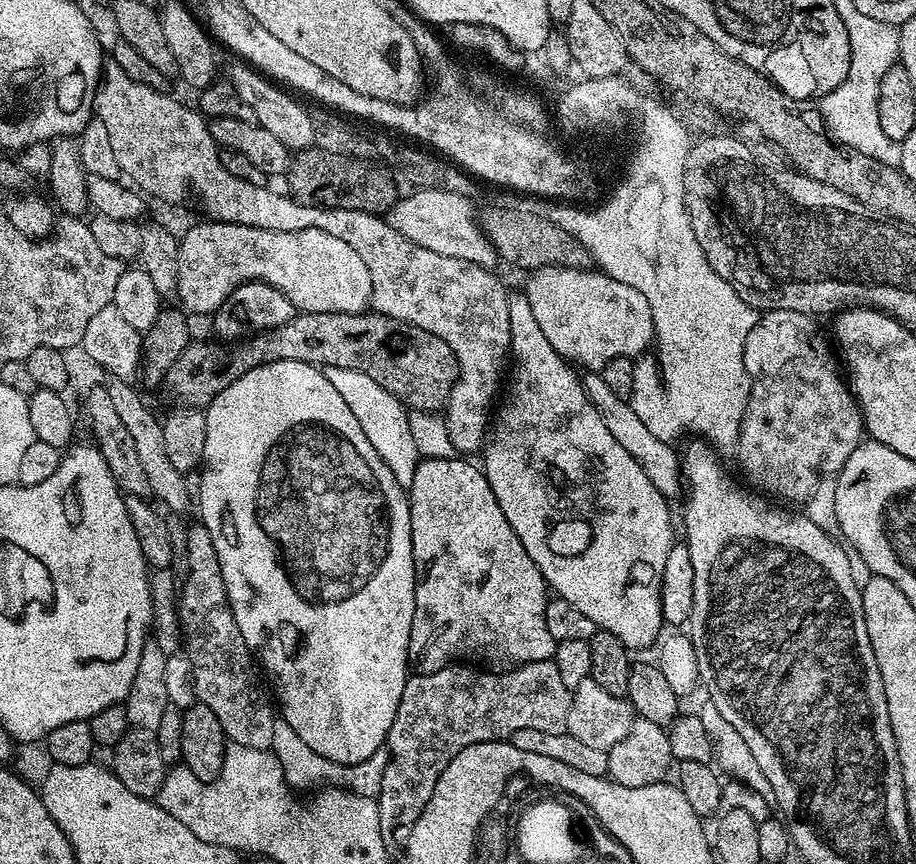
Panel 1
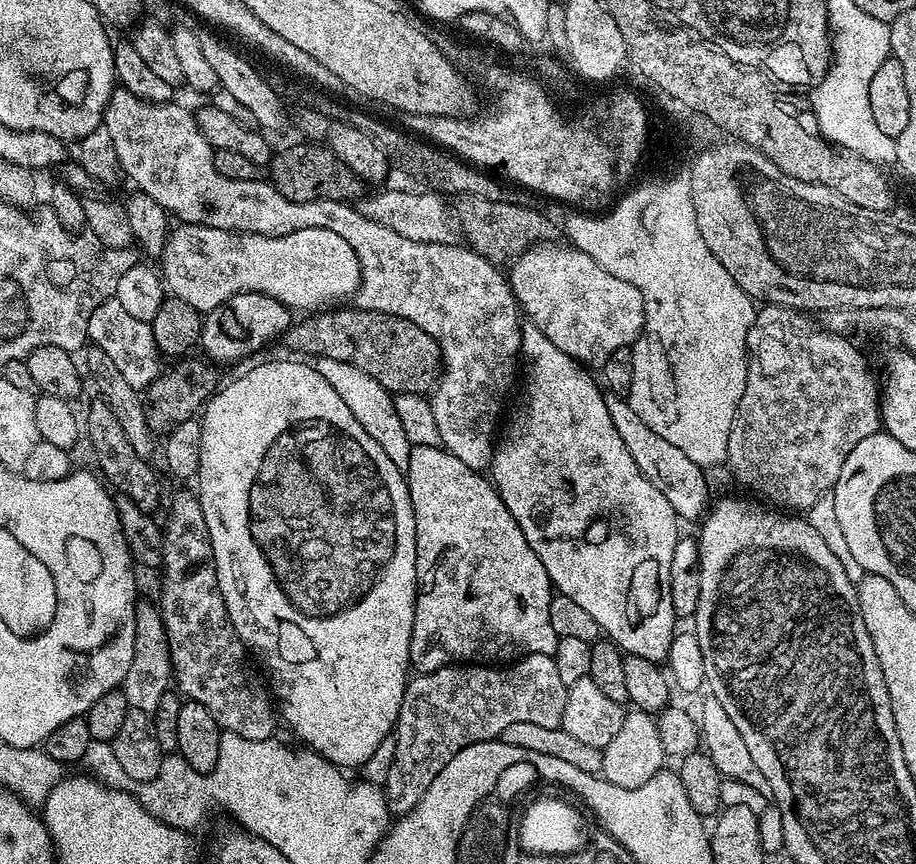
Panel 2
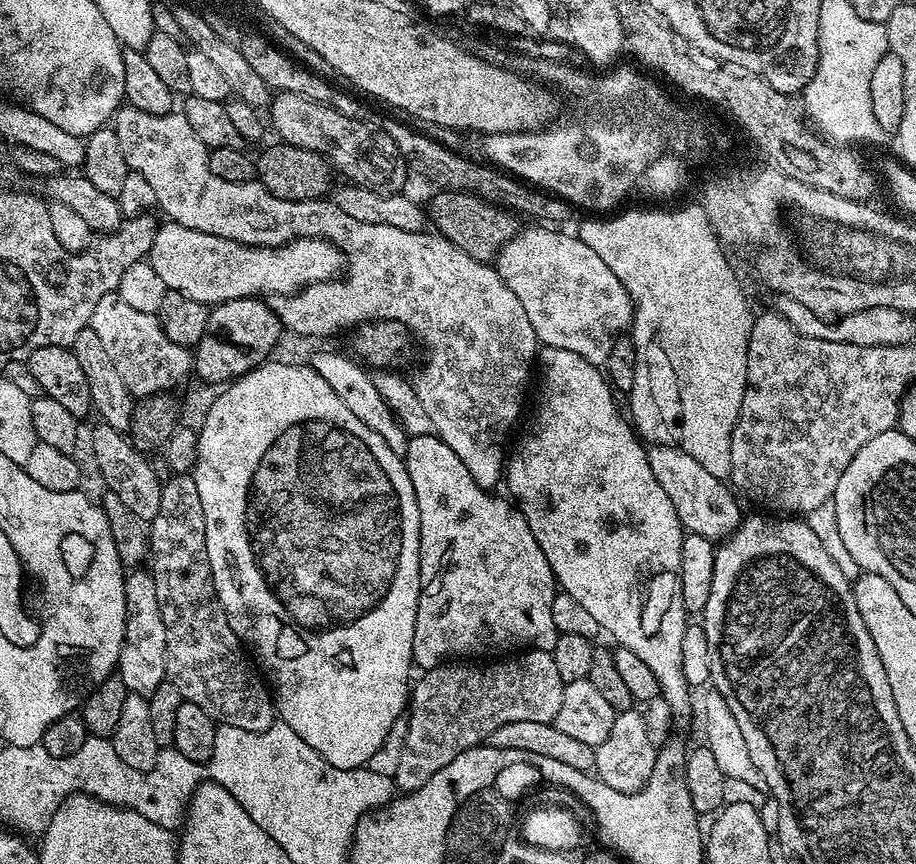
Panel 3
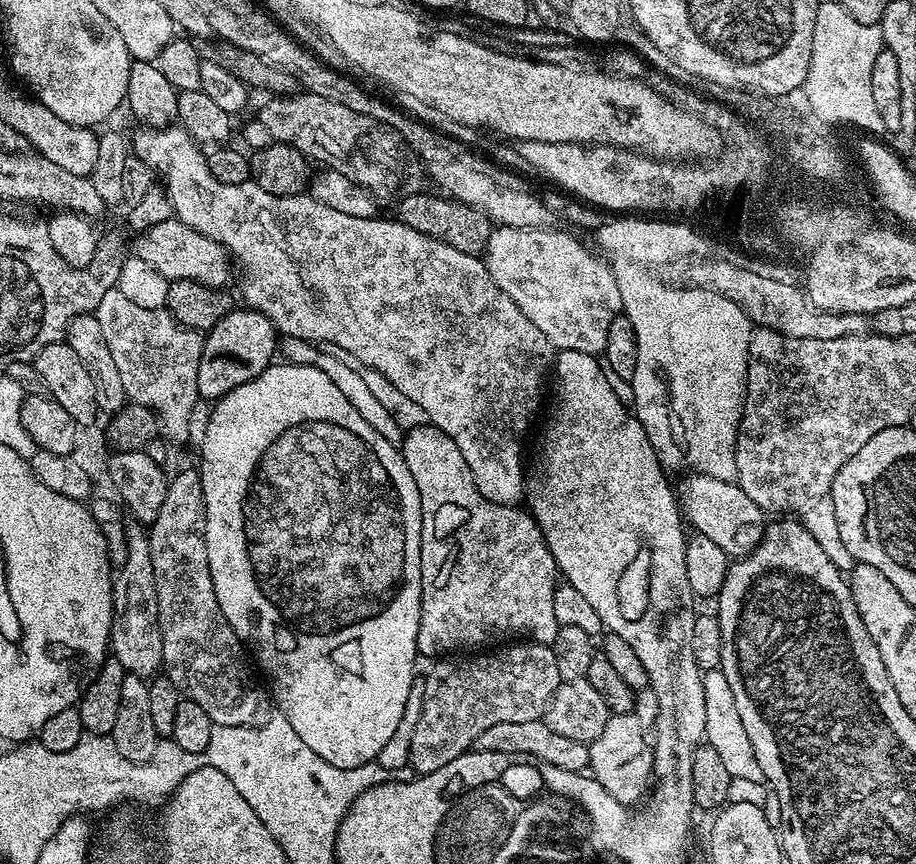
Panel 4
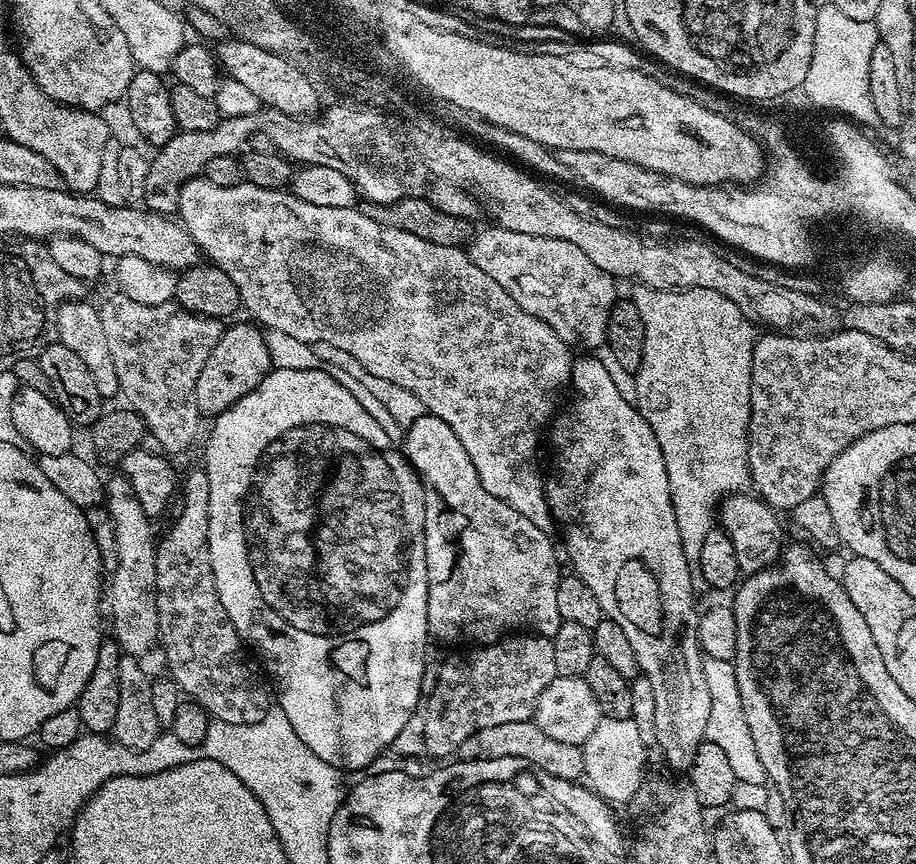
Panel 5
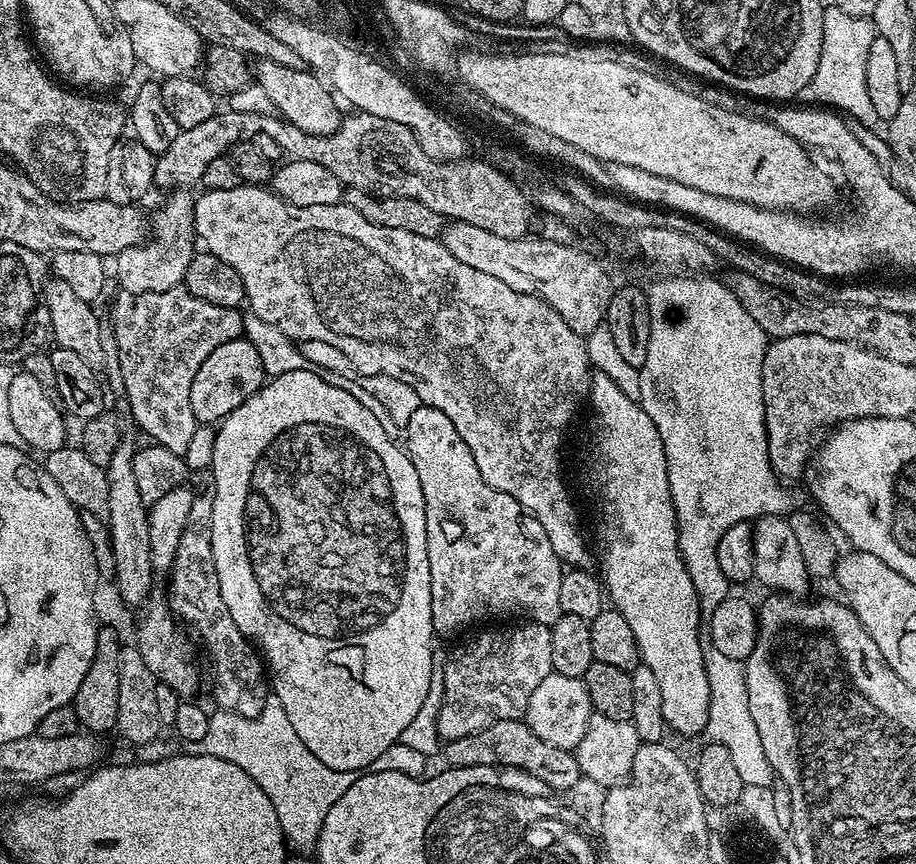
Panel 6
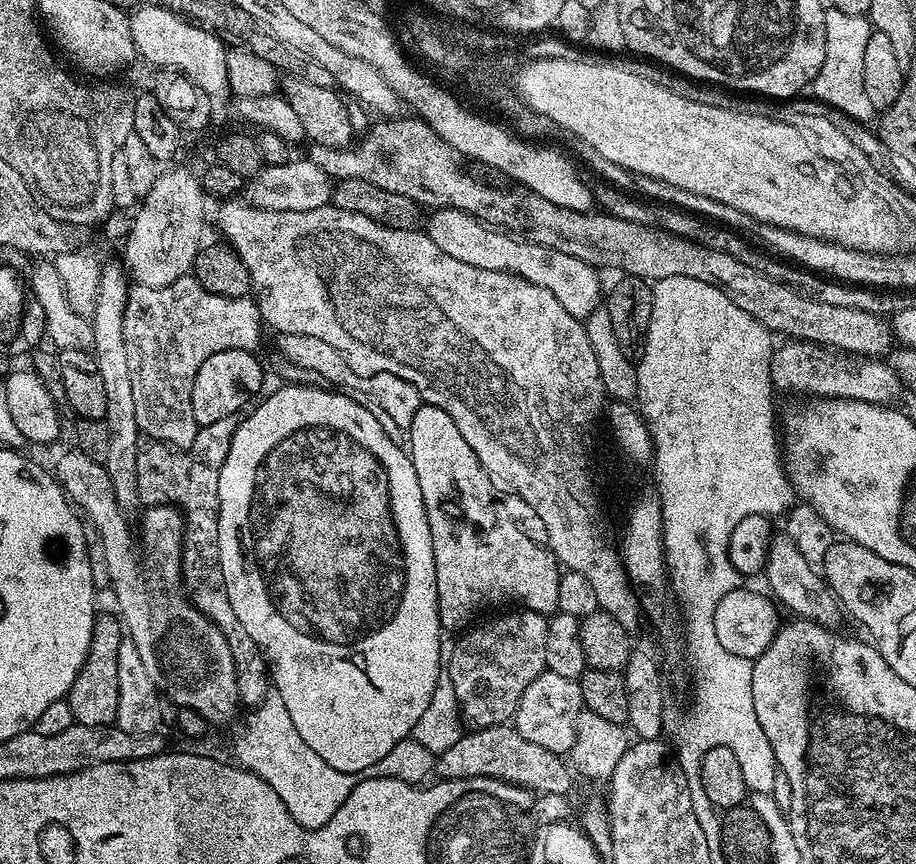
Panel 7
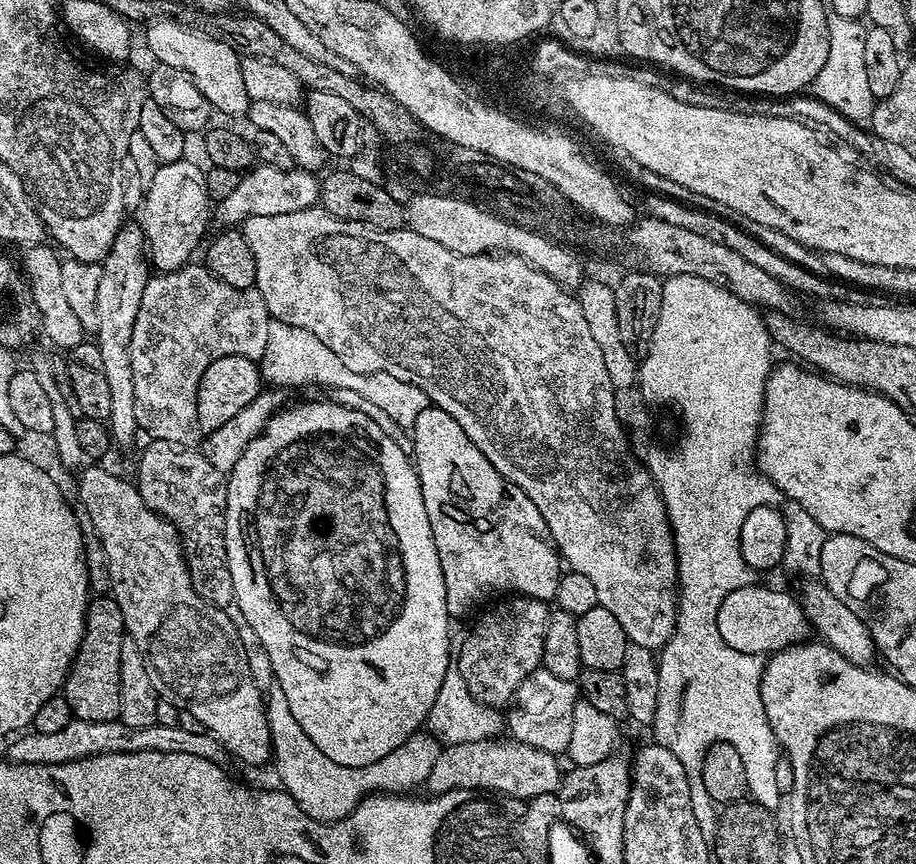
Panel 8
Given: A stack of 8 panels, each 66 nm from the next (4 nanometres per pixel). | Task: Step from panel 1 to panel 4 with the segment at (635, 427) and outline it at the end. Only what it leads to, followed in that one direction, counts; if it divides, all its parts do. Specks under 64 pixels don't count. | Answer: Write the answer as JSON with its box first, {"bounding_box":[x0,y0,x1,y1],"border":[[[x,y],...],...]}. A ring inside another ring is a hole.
{"bounding_box":[682,475,766,558],"border":[[[689,475],[682,492],[682,516],[701,536],[722,546],[729,558],[747,556],[764,538],[766,514],[746,498],[746,490],[730,480],[719,480],[713,476]]]}

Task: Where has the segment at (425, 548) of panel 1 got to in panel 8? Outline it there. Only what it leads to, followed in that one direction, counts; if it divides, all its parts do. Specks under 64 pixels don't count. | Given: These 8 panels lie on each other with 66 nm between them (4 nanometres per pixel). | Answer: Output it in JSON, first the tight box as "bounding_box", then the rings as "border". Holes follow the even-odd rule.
{"bounding_box":[410,406,562,617],"border":[[[429,406],[418,414],[418,422],[410,430],[411,455],[422,486],[422,502],[426,502],[426,514],[434,534],[434,546],[438,550],[438,562],[442,562],[442,578],[446,582],[446,610],[449,617],[464,616],[484,600],[488,588],[496,592],[508,592],[517,596],[529,596],[535,600],[552,602],[556,599],[558,582],[562,575],[562,557],[556,551],[546,518],[538,514],[538,506],[526,498],[518,486],[494,470],[492,463],[470,442],[466,430],[446,410]]]}

